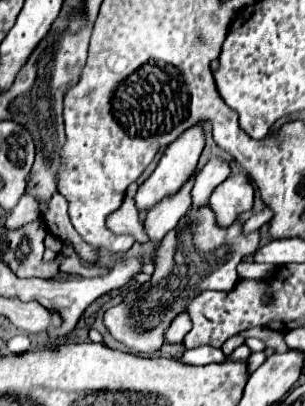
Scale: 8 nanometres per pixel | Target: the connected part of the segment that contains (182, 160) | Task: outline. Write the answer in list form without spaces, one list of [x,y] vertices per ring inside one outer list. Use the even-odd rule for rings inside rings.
[[[195,125],[191,127],[189,131],[185,131],[179,139],[175,139],[173,143],[167,145],[167,149],[163,151],[163,157],[159,159],[159,165],[157,169],[151,173],[149,179],[145,179],[139,189],[137,189],[137,195],[135,195],[135,205],[141,213],[153,209],[161,199],[177,193],[177,189],[181,189],[181,185],[185,185],[185,181],[189,181],[189,175],[195,173],[197,169],[197,161],[199,161],[199,155],[203,151],[203,145],[205,145],[205,139],[203,139],[203,131],[201,131],[201,125]]]

